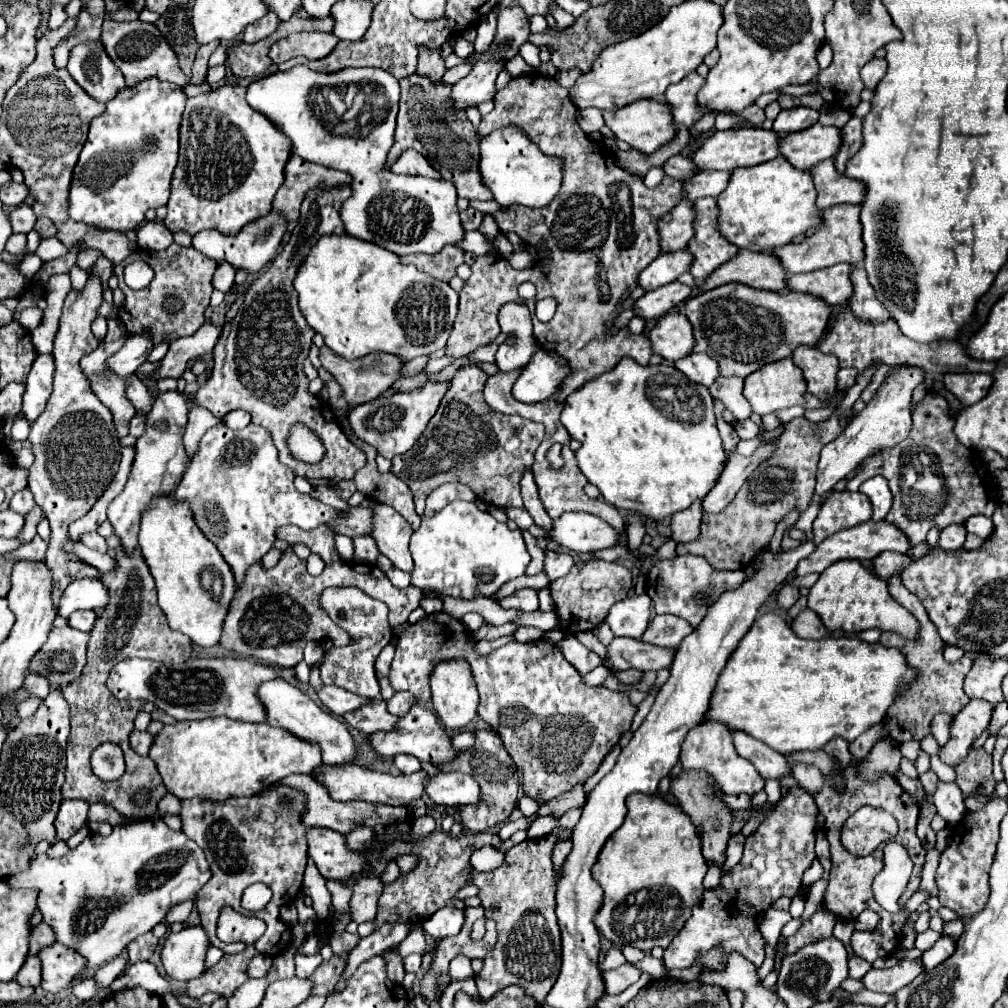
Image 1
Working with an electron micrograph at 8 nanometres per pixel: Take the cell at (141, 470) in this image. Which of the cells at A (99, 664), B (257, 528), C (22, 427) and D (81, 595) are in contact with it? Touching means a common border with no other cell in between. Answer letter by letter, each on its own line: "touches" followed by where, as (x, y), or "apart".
A: touches (127, 551)
B: touches (182, 475)
C: apart
D: apart

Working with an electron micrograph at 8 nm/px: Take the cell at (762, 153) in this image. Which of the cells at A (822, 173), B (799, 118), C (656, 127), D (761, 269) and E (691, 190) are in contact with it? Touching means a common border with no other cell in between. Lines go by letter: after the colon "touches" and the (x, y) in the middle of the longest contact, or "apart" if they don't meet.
A: apart
B: touches (777, 132)
C: apart
D: apart
E: touches (714, 170)

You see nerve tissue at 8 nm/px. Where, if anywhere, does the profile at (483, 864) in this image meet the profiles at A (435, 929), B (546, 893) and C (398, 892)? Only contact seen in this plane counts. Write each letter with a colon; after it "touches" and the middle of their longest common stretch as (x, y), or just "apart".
A: apart
B: touches (492, 869)
C: touches (483, 846)

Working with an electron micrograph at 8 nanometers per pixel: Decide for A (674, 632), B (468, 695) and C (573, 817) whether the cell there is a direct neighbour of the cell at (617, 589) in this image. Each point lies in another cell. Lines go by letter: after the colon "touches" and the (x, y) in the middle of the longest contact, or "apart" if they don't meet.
A: apart
B: apart
C: apart

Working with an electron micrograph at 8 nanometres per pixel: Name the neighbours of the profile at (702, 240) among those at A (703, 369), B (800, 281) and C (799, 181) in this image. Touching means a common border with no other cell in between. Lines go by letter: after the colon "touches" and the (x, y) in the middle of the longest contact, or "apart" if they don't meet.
A: apart
B: apart
C: touches (718, 228)

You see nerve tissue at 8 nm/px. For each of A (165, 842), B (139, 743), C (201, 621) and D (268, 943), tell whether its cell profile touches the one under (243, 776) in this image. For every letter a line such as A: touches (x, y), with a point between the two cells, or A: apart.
A: apart
B: touches (151, 746)
C: apart
D: touches (265, 788)

